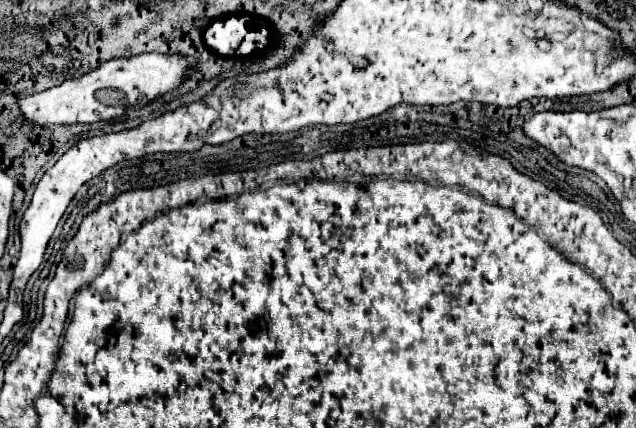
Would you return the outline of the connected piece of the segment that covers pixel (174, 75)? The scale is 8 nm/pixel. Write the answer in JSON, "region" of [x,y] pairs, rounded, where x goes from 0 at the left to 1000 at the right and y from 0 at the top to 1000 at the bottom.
{"region":[[[215,126],[203,136],[175,136],[127,182],[108,182],[93,201],[36,229],[33,262],[64,294],[121,285],[146,290],[156,280],[175,280],[200,266],[206,252],[225,248],[256,215],[272,210],[297,154],[300,145],[294,136],[269,126]]]}

